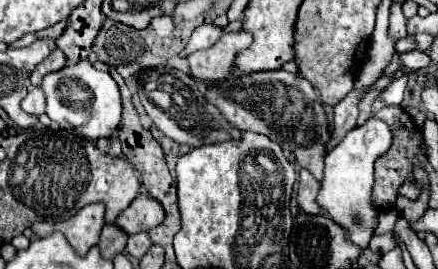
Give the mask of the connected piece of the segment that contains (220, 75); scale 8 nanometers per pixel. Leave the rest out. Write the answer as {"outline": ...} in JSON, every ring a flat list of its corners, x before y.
{"outline":[[225,33,213,47,205,49,205,51,195,51,187,57,189,61,189,69,191,69,191,75,197,77,197,79,203,79,203,81,223,81,227,79,229,75,233,75,233,59,235,55,241,51,241,49,247,49,251,45,251,37,249,33]]}

